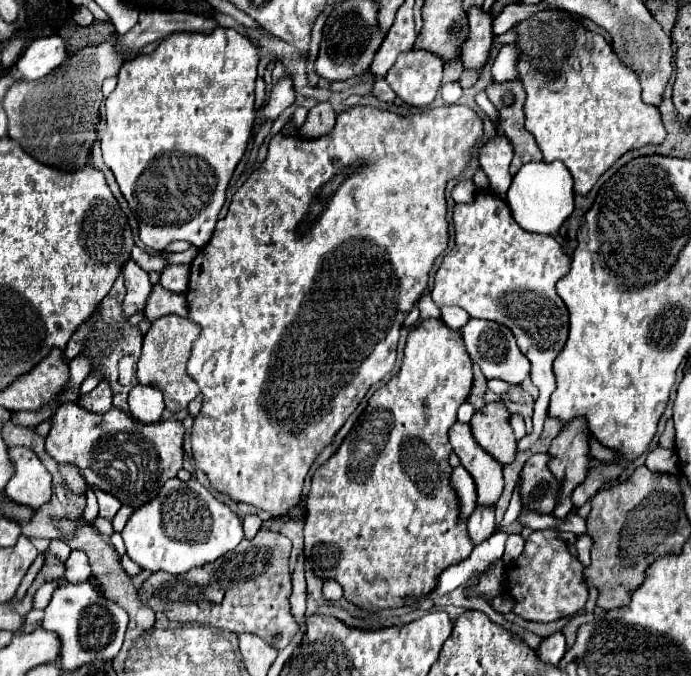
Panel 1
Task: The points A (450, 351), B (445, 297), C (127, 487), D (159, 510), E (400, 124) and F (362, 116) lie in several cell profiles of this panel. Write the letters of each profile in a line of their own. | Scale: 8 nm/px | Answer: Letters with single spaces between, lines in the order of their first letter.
A
B
C
D
E F

